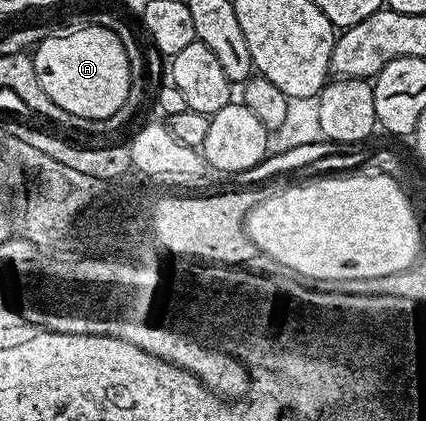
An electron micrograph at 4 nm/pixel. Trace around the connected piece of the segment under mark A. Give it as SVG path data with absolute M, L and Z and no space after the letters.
M110 26L79 27L68 35L48 34L34 48L33 58L41 89L45 89L49 101L61 105L65 113L86 119L118 116L121 105L125 105L129 97L129 57L125 57L125 49Z

